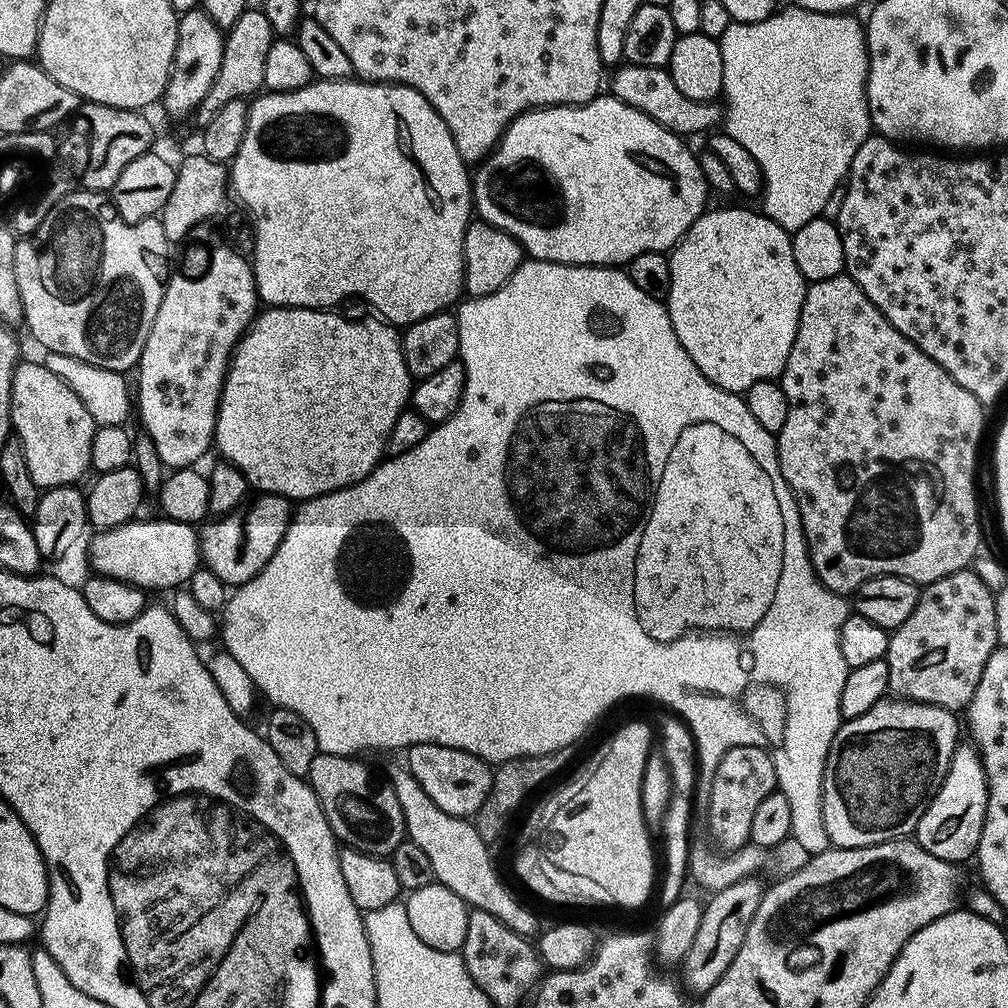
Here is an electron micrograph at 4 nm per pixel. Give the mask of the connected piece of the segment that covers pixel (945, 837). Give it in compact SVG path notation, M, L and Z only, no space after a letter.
M964 743L952 755L946 778L935 796L928 801L928 808L922 814L914 833L916 843L934 854L934 858L942 858L955 865L959 865L960 860L971 861L975 857L988 801L988 783L980 756L971 743Z

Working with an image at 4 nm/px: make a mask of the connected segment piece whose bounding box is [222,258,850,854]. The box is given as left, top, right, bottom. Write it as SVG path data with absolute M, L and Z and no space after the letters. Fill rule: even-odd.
M528 258L528 259L525 259L525 261L524 261L524 263L523 263L523 264L521 264L521 265L520 265L520 268L519 268L519 270L517 270L517 272L516 272L516 273L515 273L515 274L514 274L514 275L512 275L512 277L511 277L511 278L510 278L510 282L506 282L506 286L502 286L502 287L501 287L501 288L499 288L499 289L498 289L498 290L494 290L494 294L490 294L490 295L489 295L489 296L474 296L474 297L471 297L471 299L469 299L469 300L468 300L468 301L467 301L467 302L468 302L468 303L469 303L469 304L464 304L464 303L461 303L461 304L460 304L460 305L459 305L459 308L460 308L460 307L461 307L461 308L460 308L460 312L459 312L459 311L457 311L457 312L456 312L456 313L455 313L455 318L456 318L456 321L457 321L457 322L458 322L458 338L459 338L459 339L460 339L460 355L459 355L459 357L458 357L458 359L459 359L459 361L460 361L460 363L461 363L461 364L463 364L463 365L464 365L464 369L465 369L465 370L466 370L466 386L465 386L465 387L464 387L464 393L463 393L463 394L462 394L462 402L461 402L461 403L460 403L460 405L459 405L459 406L458 406L458 410L457 410L457 411L456 411L456 413L455 413L455 414L454 414L454 415L452 415L452 417L450 417L450 418L449 418L449 420L443 420L443 422L442 422L442 423L440 423L440 424L438 424L438 425L435 425L435 427L433 427L433 428L432 428L432 429L431 429L431 431L429 431L429 433L428 433L428 436L427 436L427 437L426 437L426 439L425 439L425 440L419 440L419 441L418 441L418 443L416 443L416 445L414 445L414 446L413 446L413 448L411 448L411 449L410 449L410 450L406 450L406 451L405 451L405 452L403 452L403 453L402 453L402 454L398 454L398 455L397 455L397 456L394 456L394 457L391 457L391 458L385 458L385 459L383 459L383 460L381 460L381 461L380 461L380 463L379 463L379 464L377 464L377 466L376 466L376 469L375 469L375 470L374 470L374 471L373 471L373 472L371 472L371 473L370 473L370 474L369 474L369 475L368 475L368 476L367 476L367 477L366 477L366 478L362 478L362 479L361 479L361 480L359 480L359 481L358 481L358 483L356 483L356 484L351 484L351 485L350 485L350 486L346 486L346 487L345 487L345 488L339 488L339 489L338 489L338 490L334 490L334 491L333 491L333 492L327 492L327 493L326 493L326 494L322 494L322 495L321 495L321 496L316 496L316 497L314 497L314 498L313 498L313 500L305 500L305 501L303 501L303 503L301 503L301 504L300 504L300 505L299 505L299 507L297 507L297 508L296 508L296 509L295 509L295 511L293 511L293 514L292 514L292 521L290 521L290 522L289 522L289 523L288 523L288 529L287 529L287 530L286 530L286 534L285 534L285 535L284 535L284 537L283 537L283 538L282 538L282 542L281 542L281 543L280 543L280 545L279 545L279 546L278 546L278 550L276 550L276 551L275 551L275 552L274 552L274 558L270 558L270 562L266 562L266 566L265 566L265 567L264 567L264 568L263 568L263 569L262 569L262 571L260 571L260 572L259 572L259 573L258 573L258 574L257 574L257 576L256 576L256 577L255 577L255 578L254 578L254 579L253 579L253 580L251 580L251 581L250 581L250 582L246 582L246 583L245 583L245 584L242 584L242 585L239 585L239 587L237 587L237 588L236 588L236 589L235 589L235 591L233 591L233 592L232 592L232 593L231 593L231 595L229 595L229 598L228 598L228 604L227 604L227 605L226 605L226 606L225 606L225 608L224 608L224 611L223 611L223 613L222 613L222 636L223 636L223 632L224 632L224 644L223 644L223 647L224 647L224 648L225 648L225 649L226 649L226 651L227 651L227 652L228 652L228 653L230 653L230 654L231 654L231 655L233 655L233 656L234 656L234 658L236 658L236 659L237 659L237 660L238 660L238 663L239 663L239 665L241 665L241 666L242 666L242 667L243 667L243 669L244 669L244 670L246 670L246 673L248 673L248 675L249 675L249 676L250 676L250 678L251 678L251 679L252 679L252 680L253 680L253 682L254 682L254 684L255 684L255 685L256 685L256 687L257 687L257 689L259 689L259 691L260 691L260 692L261 692L261 693L262 693L262 696L263 696L263 699L264 699L264 696L265 696L265 698L266 698L266 699L268 699L268 700L269 700L269 702L270 702L270 703L271 703L271 704L270 704L270 705L272 705L272 706L275 706L275 707L277 707L277 708L285 708L285 709L286 709L286 710L292 710L292 711L296 711L296 712L297 712L297 713L298 713L298 714L300 714L300 715L301 715L301 716L302 716L302 718L304 718L304 719L305 719L305 720L306 720L306 722L308 722L308 723L309 723L309 724L310 724L310 727L311 727L311 729L312 729L312 730L314 730L314 735L315 735L315 737L316 737L316 738L317 738L317 746L318 746L318 748L319 748L319 751L322 751L322 752L325 752L325 753L326 753L326 754L338 754L338 755L339 755L339 756L356 756L356 755L357 755L357 754L364 754L364 753L360 753L360 752L372 752L372 751L374 751L374 750L375 750L375 748L401 748L401 750L407 750L407 749L409 749L409 748L412 748L412 747L413 747L413 746L415 746L415 744L437 744L437 745L438 745L438 746L450 746L450 747L451 747L451 748L453 748L453 749L454 749L454 750L466 750L466 754L474 754L474 755L475 755L475 756L477 756L477 757L478 757L478 759L479 759L479 760L483 760L483 761L484 761L484 763L485 763L485 764L487 764L487 765L489 765L489 766L499 766L499 765L502 765L502 764L504 764L504 763L506 763L506 762L507 762L507 761L508 761L508 760L517 760L517 759L518 759L518 758L522 758L522 757L523 757L523 756L541 756L541 755L542 755L542 754L550 754L550 753L551 753L551 752L557 752L557 751L558 751L558 750L562 750L562 749L563 749L563 748L572 748L572 747L573 747L573 745L575 745L575 743L574 743L574 742L575 742L575 740L580 740L580 739L582 739L582 738L583 738L583 736L584 736L584 731L586 731L586 730L587 730L587 728L588 728L588 727L590 727L590 726L591 726L591 724L592 724L592 723L594 723L594 722L595 722L595 720L596 720L596 719L598 719L598 718L599 718L599 716L600 716L600 715L602 715L602 714L603 714L603 712L604 712L604 711L606 711L606 710L607 710L607 708L608 708L608 707L610 707L610 706L611 706L611 704L616 704L616 703L618 703L618 702L619 702L619 700L624 700L624 699L626 699L626 698L627 698L627 696L653 696L653 698L654 698L654 699L656 699L656 700L661 700L661 702L662 702L662 703L664 703L664 704L669 704L669 706L670 706L670 707L672 707L672 709L671 709L671 711L672 711L672 712L673 712L673 713L675 713L675 715L677 715L677 716L679 716L679 717L680 717L680 719L681 719L681 720L683 720L683 721L684 721L684 723L685 723L685 724L687 724L687 725L688 725L688 727L689 727L689 728L691 728L691 730L692 730L692 738L693 738L693 740L695 740L695 741L696 741L696 754L697 754L697 757L698 757L698 760L699 760L699 763L700 763L700 766L701 766L701 769L702 769L702 770L703 770L703 771L712 771L712 770L713 770L713 769L715 769L715 768L716 768L716 765L717 765L717 764L718 764L718 762L722 762L722 754L726 754L726 750L730 750L730 749L731 749L731 748L733 748L733 747L734 747L734 746L758 746L758 747L759 747L759 748L764 748L764 749L765 749L765 750L766 750L766 751L768 751L768 753L769 753L769 754L770 754L770 758L771 758L771 759L772 759L772 761L773 761L773 762L774 762L774 770L775 770L775 771L776 771L776 786L777 786L777 789L778 789L778 790L779 790L779 791L780 791L780 792L781 792L781 793L782 793L782 794L786 794L786 799L787 799L787 800L788 800L788 801L789 801L789 802L790 802L790 826L791 826L791 827L792 827L792 834L791 834L791 839L792 839L792 840L793 840L793 841L795 841L795 840L796 840L796 844L797 844L797 846L798 846L798 847L800 847L800 848L801 848L801 850L802 850L802 851L804 851L804 854L815 854L815 853L818 853L818 852L824 852L824 851L825 851L825 850L827 850L827 849L828 849L828 847L829 847L829 846L830 846L830 845L829 845L829 842L828 842L828 835L827 835L827 834L826 834L826 830L825 830L825 829L824 829L824 823L823 823L823 822L822 822L822 790L823 790L823 789L824 789L824 767L825 767L825 766L826 766L826 758L827 758L827 757L828 757L828 751L829 751L829 750L830 750L830 742L831 742L831 741L832 741L832 739L833 739L833 738L834 738L834 734L835 734L835 733L836 733L836 732L837 732L837 731L838 731L838 729L839 729L839 728L840 728L840 725L841 725L841 723L842 723L842 717L841 717L841 714L840 714L840 702L841 702L841 700L842 700L842 686L843 686L843 685L844 685L844 678L845 678L845 675L846 675L846 669L845 669L845 666L844 666L844 659L843 659L843 658L842 658L842 652L841 652L841 650L840 650L840 631L841 631L841 630L842 630L842 622L846 622L846 618L847 618L847 617L848 617L848 615L850 615L850 604L849 604L849 601L848 601L848 600L847 600L847 599L845 599L845 597L844 597L844 596L843 596L843 595L841 595L841 593L838 593L838 592L832 592L832 591L831 591L831 590L829 590L829 588L825 588L825 587L824 587L824 583L822 583L822 582L821 582L821 580L819 580L819 579L818 579L818 578L817 578L817 577L816 577L816 571L815 571L815 570L814 570L814 566L813 566L813 565L812 565L812 563L811 563L811 562L810 562L810 558L809 558L809 557L808 557L808 543L807 543L807 542L805 542L805 541L804 541L804 531L803 531L803 530L802 530L802 522L801 522L801 521L800 521L800 515L799 515L799 514L798 514L798 506L797 506L797 505L796 505L796 503L795 503L795 502L794 502L794 498L793 498L793 497L792 497L792 491L791 491L791 490L790 490L790 486L786 486L786 478L782 478L782 470L781 470L781 469L780 469L780 467L779 467L779 466L778 466L778 454L777 454L777 453L776 453L776 437L775 437L775 435L773 435L773 433L771 433L771 432L767 432L767 431L766 431L766 430L762 430L762 426L758 426L758 422L757 422L757 420L755 420L755 418L754 418L754 414L750 414L750 410L749 410L749 409L748 409L748 407L747 407L747 406L746 406L746 402L745 402L745 401L744 401L744 397L743 397L743 395L740 395L740 394L737 394L737 393L735 393L735 392L727 392L727 391L726 391L726 390L722 390L722 389L721 389L721 388L720 388L720 387L719 387L719 386L718 386L718 385L716 385L716 384L715 384L715 383L714 383L714 382L710 382L710 378L706 378L706 374L702 374L702 370L698 370L698 366L694 366L694 358L690 358L690 354L686 354L686 346L682 346L682 342L678 342L678 334L674 334L674 326L673 326L673 325L672 325L672 323L671 323L671 322L670 322L670 314L669 314L669 313L668 313L668 309L667 309L667 307L666 307L666 304L665 304L665 301L664 301L664 300L663 300L663 299L656 299L656 298L654 298L654 297L651 297L651 296L650 296L650 294L646 294L646 292L645 292L645 291L643 291L643 290L640 290L640 289L639 289L639 288L638 288L638 286L636 286L636 285L635 285L635 284L634 284L634 282L632 282L632 281L631 281L631 278L630 278L630 277L629 277L629 276L628 276L628 274L627 274L627 271L624 271L624 270L621 270L621 269L620 269L620 268L619 268L619 267L616 267L616 266L593 266L593 265L591 265L591 264L559 264L559 263L558 263L558 262L546 262L546 261L545 261L545 260L533 260L533 259L531 259L531 258Z

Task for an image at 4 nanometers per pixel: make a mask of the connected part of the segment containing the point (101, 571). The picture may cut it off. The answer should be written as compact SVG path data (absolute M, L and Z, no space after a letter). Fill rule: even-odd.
M167 518L140 519L116 524L113 528L97 531L96 537L91 537L88 546L91 571L97 576L109 576L133 584L149 593L167 593L187 585L189 578L202 566L199 531L191 524Z

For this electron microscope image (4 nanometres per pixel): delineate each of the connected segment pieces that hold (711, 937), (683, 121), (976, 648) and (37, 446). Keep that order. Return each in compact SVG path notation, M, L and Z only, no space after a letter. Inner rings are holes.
M747 878L734 882L733 885L727 886L721 892L711 893L703 905L701 922L698 924L698 932L694 937L693 945L685 954L682 961L684 968L684 980L682 984L685 989L688 988L696 995L696 998L703 997L726 974L726 966L738 954L742 942L746 938L746 930L754 918L754 914L760 905L760 899L766 891L765 885L760 885L759 879Z
M624 62L613 72L616 73L612 76L611 95L626 106L654 118L654 122L658 122L678 137L689 138L688 136L696 136L699 132L711 133L711 128L721 123L721 105L716 100L686 98L686 94L682 94L682 90L674 86L674 78L668 73L667 67L655 68Z
M975 570L946 574L921 591L913 613L888 637L889 693L959 713L974 698L982 670L997 646L994 593Z
M26 360L17 363L12 379L12 426L25 451L30 477L40 490L76 484L91 469L90 442L98 425L82 406L82 398L58 374L50 374L42 362Z

